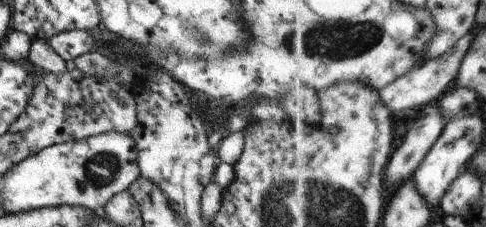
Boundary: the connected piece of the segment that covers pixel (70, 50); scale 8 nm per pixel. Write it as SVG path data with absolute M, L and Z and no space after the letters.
M66 30L45 40L64 61L89 52L94 45L94 39L88 30Z

